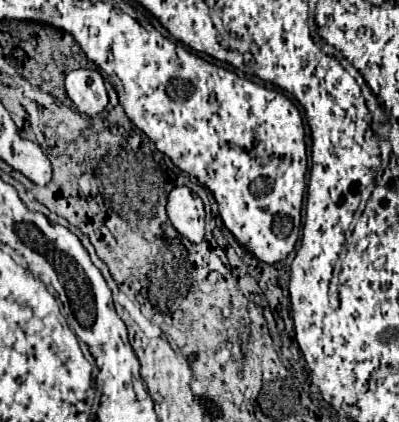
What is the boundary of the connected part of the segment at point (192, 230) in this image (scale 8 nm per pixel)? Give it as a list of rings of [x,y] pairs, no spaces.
[[[181,186],[171,190],[167,200],[167,216],[175,230],[193,244],[199,244],[205,236],[205,210],[203,202],[189,188]]]

